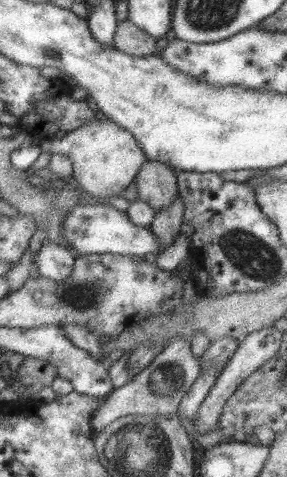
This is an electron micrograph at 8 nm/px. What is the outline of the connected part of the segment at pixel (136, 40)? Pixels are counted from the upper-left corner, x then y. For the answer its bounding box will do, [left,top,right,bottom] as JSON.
[113,20,158,56]

